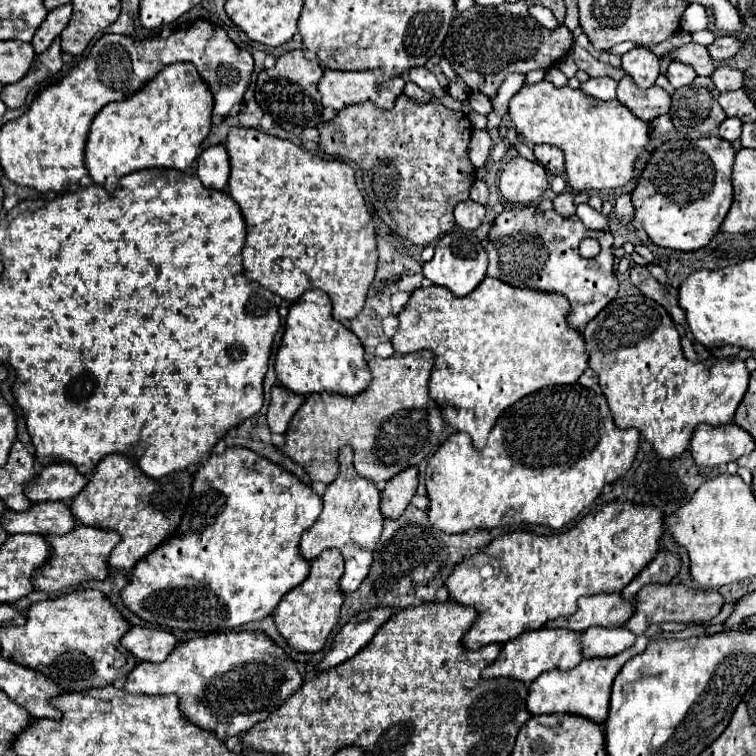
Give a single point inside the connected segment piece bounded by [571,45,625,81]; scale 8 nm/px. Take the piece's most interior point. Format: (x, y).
(585, 61)

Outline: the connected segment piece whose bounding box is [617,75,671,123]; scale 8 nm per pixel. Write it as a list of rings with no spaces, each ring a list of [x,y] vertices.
[[[623,77],[617,87],[617,99],[633,111],[643,121],[653,121],[657,115],[663,115],[671,107],[671,97],[661,87],[653,85],[649,89],[639,89],[631,77]]]

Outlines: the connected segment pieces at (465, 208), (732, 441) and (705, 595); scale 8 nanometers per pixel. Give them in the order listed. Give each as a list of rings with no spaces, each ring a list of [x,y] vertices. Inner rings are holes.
[[[471,199],[455,205],[455,221],[463,229],[469,229],[469,231],[477,229],[483,223],[483,217],[485,217],[485,207]]]
[[[735,423],[709,427],[699,425],[693,431],[689,451],[699,467],[717,467],[729,461],[737,461],[755,449],[753,437]]]
[[[647,585],[635,595],[635,611],[631,619],[625,623],[625,627],[633,635],[643,635],[651,623],[665,623],[665,621],[675,621],[675,623],[707,623],[711,621],[723,607],[723,597],[717,591],[705,591],[705,589],[689,589],[685,585]],[[651,605],[657,617],[651,617]]]

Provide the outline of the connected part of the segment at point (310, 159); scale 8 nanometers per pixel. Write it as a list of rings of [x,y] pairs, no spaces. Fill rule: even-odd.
[[[233,127],[225,147],[231,161],[227,189],[247,223],[243,275],[287,301],[297,301],[309,289],[321,289],[331,297],[333,317],[337,321],[355,319],[363,309],[367,289],[375,277],[377,241],[371,213],[355,183],[353,167],[345,161],[323,159],[291,141],[249,127]]]

